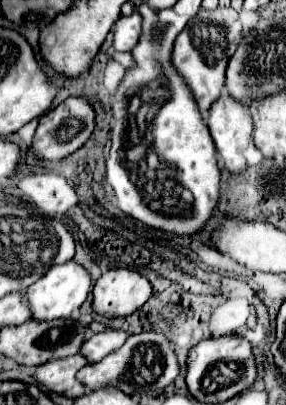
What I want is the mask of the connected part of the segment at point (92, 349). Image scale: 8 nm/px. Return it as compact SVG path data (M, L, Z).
M105 330L105 332L99 332L99 334L91 336L91 338L85 342L81 354L83 354L89 362L99 362L99 360L103 360L107 354L119 350L119 348L125 344L127 338L129 338L129 334L123 332L123 330Z

